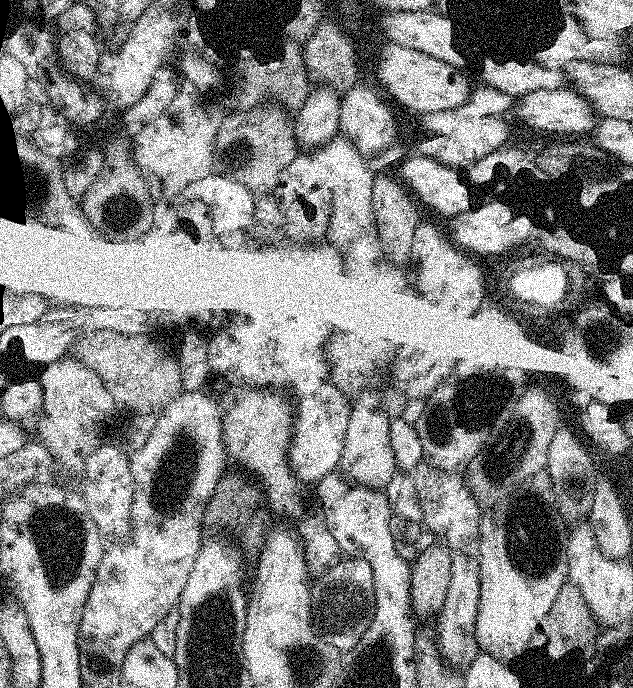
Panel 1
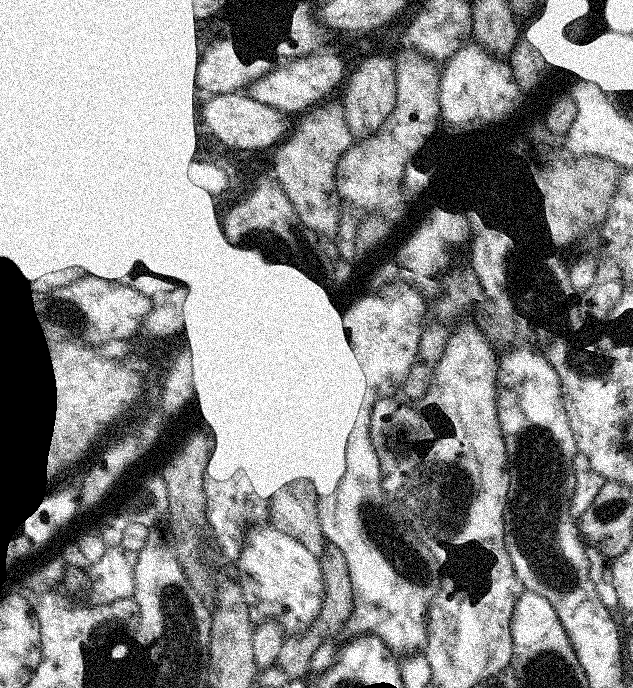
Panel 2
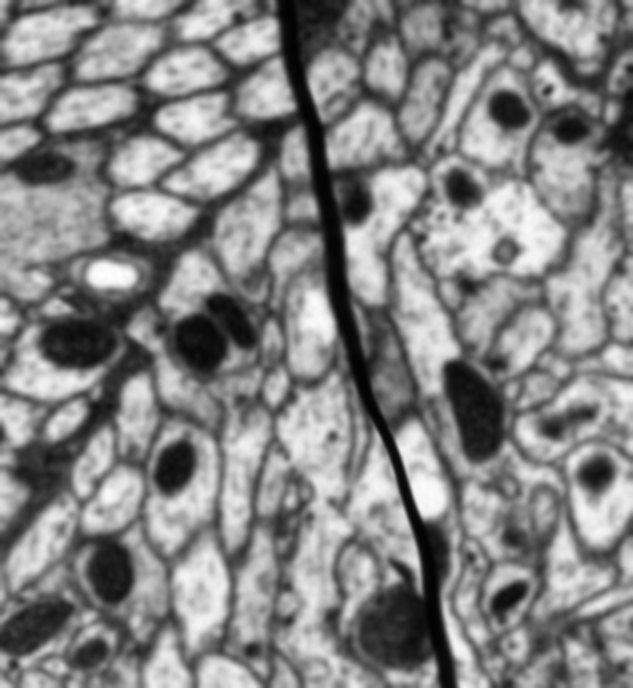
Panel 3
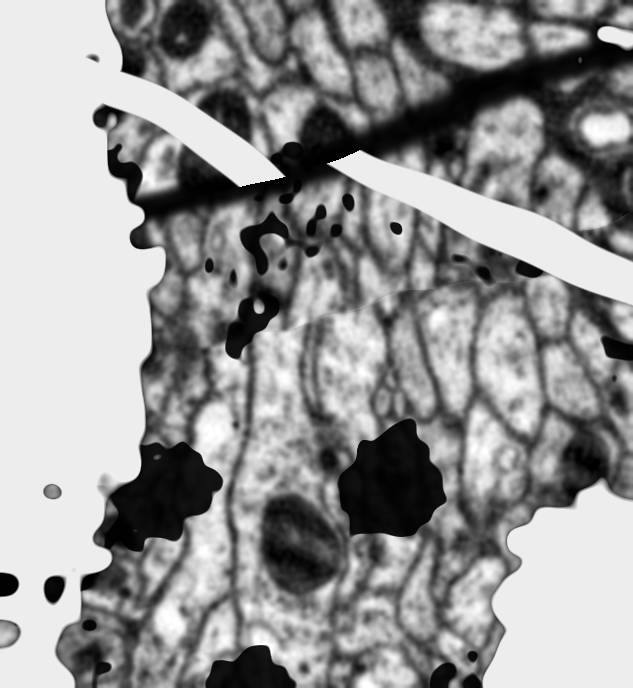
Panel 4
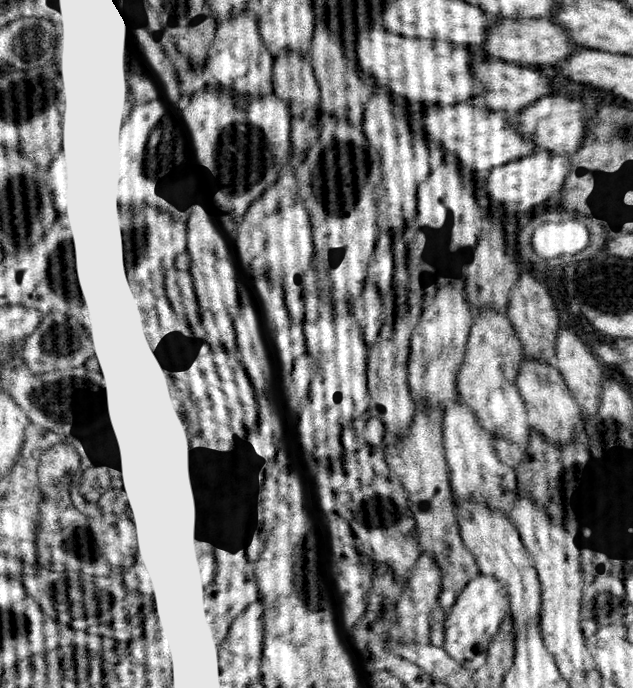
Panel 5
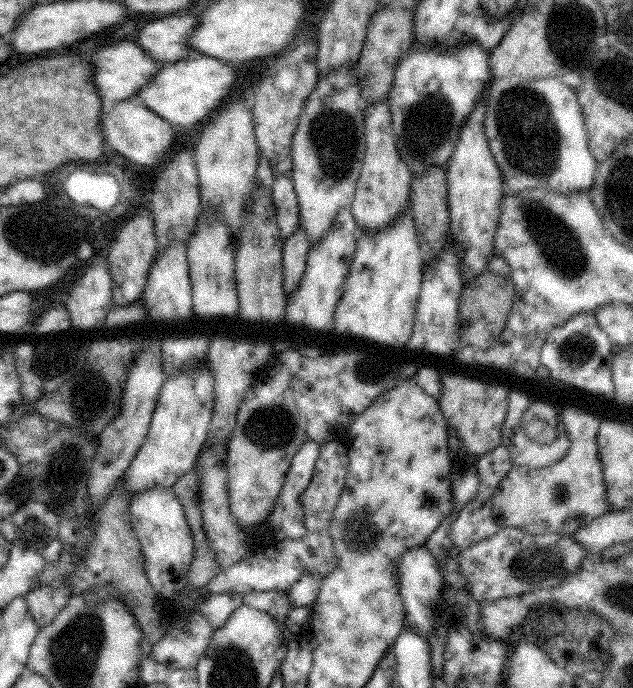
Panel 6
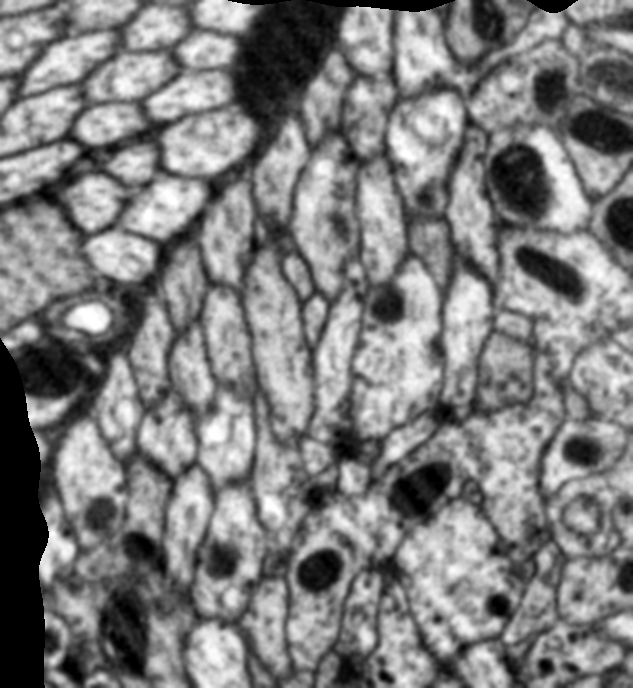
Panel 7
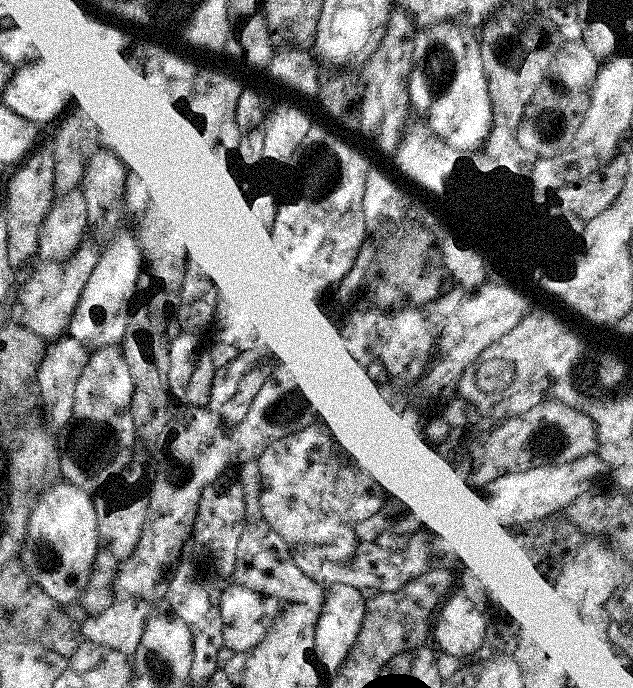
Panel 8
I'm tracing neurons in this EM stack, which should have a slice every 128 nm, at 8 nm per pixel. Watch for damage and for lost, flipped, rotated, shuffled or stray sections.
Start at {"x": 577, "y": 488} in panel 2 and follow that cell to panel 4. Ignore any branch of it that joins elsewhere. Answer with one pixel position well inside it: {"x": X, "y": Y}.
{"x": 166, "y": 552}

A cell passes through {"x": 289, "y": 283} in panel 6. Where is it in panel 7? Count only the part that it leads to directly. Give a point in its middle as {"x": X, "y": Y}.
{"x": 313, "y": 311}

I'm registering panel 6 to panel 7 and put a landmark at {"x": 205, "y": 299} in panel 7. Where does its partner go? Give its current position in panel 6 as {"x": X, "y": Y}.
{"x": 193, "y": 190}

